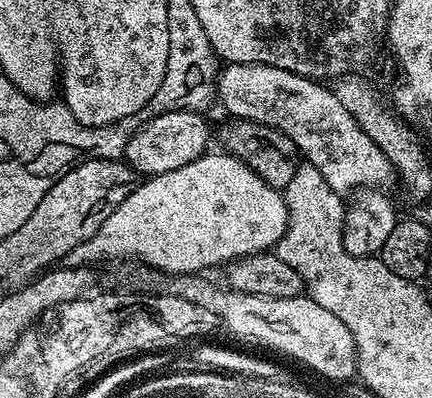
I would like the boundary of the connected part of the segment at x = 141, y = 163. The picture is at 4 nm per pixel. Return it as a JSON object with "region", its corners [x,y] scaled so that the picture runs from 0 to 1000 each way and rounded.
{"region":[[[454,276],[387,281],[354,296],[329,324],[303,342],[292,364],[287,402],[306,425],[338,442],[363,442],[387,430],[410,427],[477,382],[484,354],[484,319]]]}

